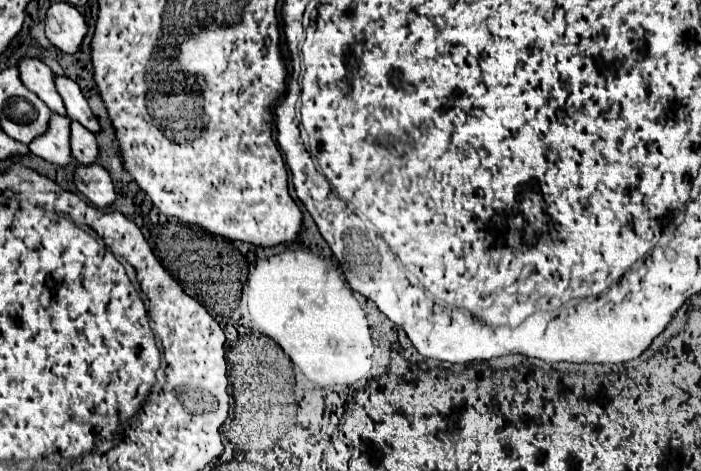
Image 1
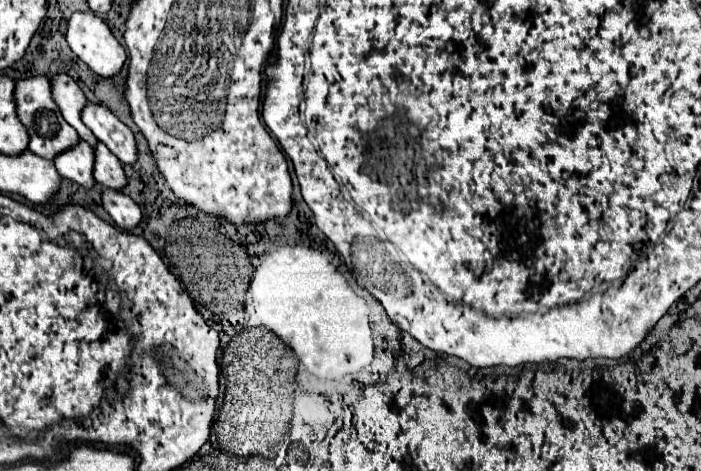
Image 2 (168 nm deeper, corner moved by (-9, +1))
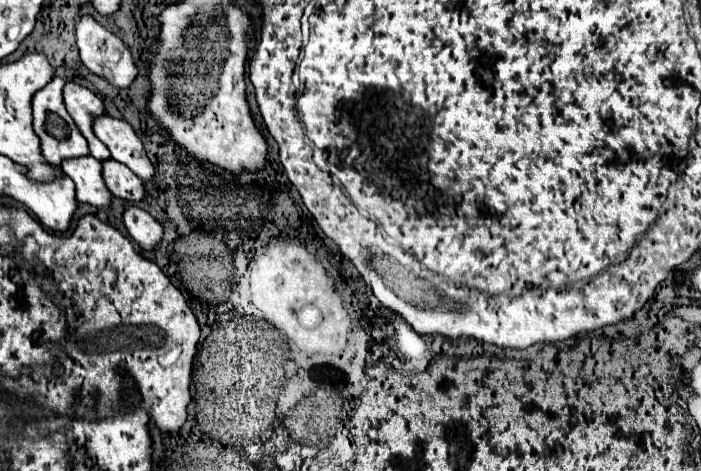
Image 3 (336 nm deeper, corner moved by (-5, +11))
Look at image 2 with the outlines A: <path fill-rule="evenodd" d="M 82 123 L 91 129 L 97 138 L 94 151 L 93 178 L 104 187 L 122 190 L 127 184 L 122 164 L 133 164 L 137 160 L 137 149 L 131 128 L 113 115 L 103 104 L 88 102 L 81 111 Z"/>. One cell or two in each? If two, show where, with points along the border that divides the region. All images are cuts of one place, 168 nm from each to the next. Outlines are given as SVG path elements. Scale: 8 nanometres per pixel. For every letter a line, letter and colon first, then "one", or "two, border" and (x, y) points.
A: two, border (98, 141), (101, 141), (121, 164)

